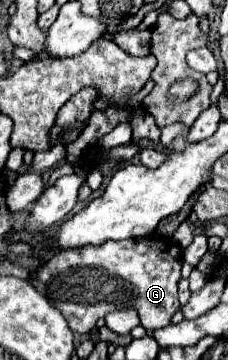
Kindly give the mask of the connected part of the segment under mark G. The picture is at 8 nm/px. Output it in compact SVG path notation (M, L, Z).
M151 235L127 241L105 241L99 247L79 247L79 249L63 249L61 253L53 255L43 267L35 271L33 285L35 289L55 305L63 317L67 319L69 327L75 333L89 333L99 319L103 319L113 309L127 309L133 307L139 311L141 325L147 331L165 327L173 313L181 307L177 301L177 281L181 279L181 249L169 237Z

